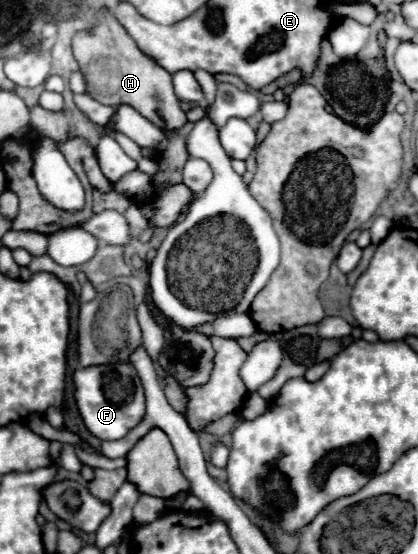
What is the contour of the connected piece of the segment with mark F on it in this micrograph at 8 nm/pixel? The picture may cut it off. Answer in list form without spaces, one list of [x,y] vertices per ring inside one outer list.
[[[104,364],[74,372],[74,398],[86,428],[100,440],[118,440],[144,418],[144,388],[132,364]]]

